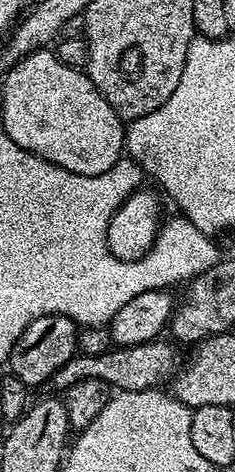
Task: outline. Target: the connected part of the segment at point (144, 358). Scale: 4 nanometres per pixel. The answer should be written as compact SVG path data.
M159 338L150 341L149 344L137 344L131 348L114 346L110 351L95 356L75 354L71 360L64 362L64 366L60 366L60 370L56 370L52 384L59 390L65 390L84 378L100 378L104 382L108 382L111 389L123 392L158 390L173 381L174 377L178 375L178 369L184 363L183 357L178 357L177 350L179 351L169 339Z

